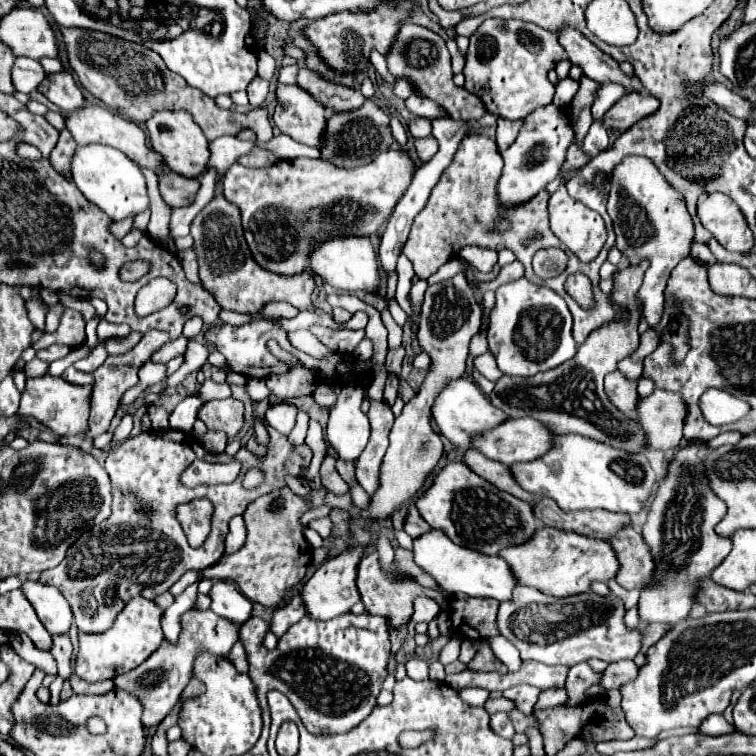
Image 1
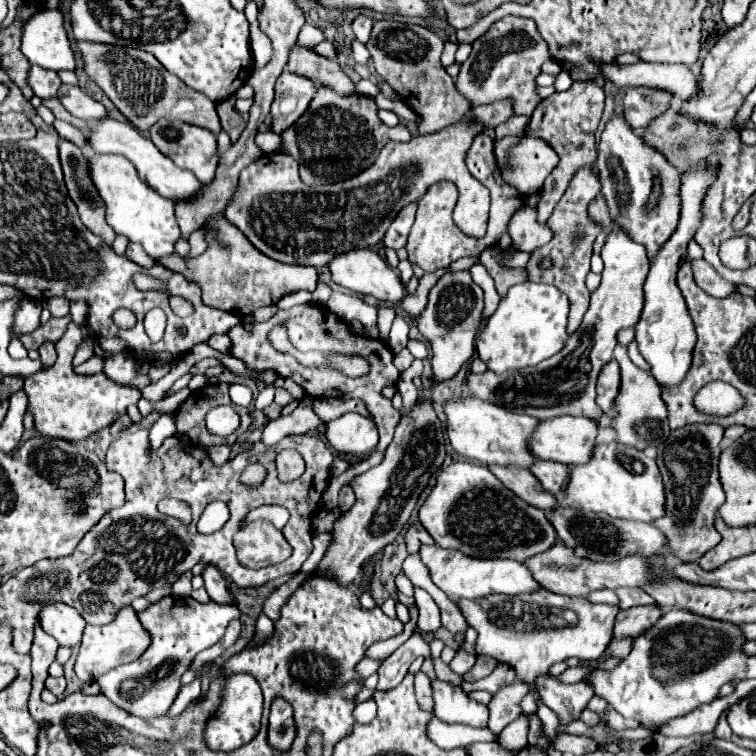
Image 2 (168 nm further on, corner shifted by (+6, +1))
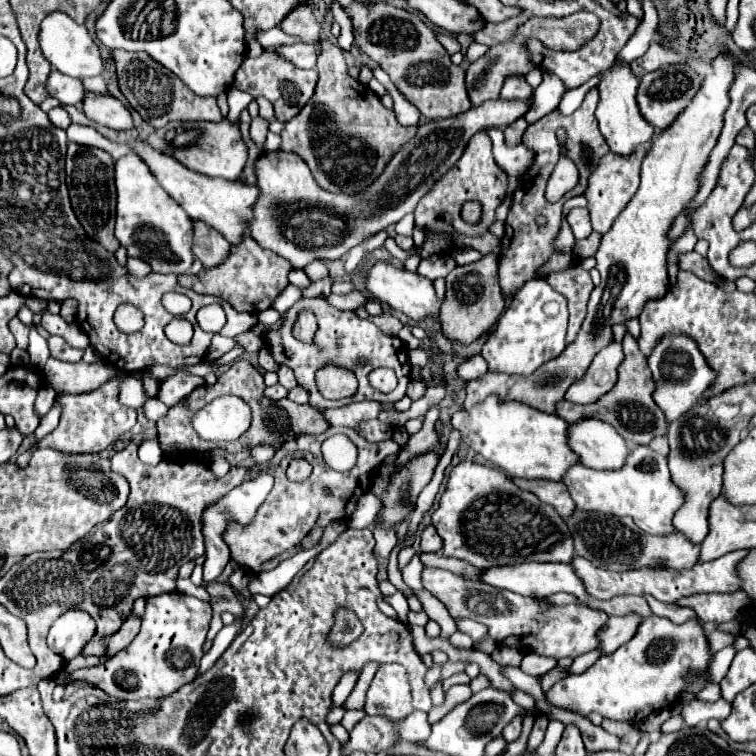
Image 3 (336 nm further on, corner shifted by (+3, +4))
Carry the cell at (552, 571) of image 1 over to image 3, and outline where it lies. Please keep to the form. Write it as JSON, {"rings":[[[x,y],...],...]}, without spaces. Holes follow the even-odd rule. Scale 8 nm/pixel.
{"rings":[[[747,550],[743,552],[731,552],[727,556],[721,556],[719,560],[711,560],[711,562],[697,562],[691,570],[671,570],[671,568],[639,568],[639,570],[629,570],[629,572],[609,572],[603,568],[593,566],[589,560],[585,558],[575,558],[571,564],[577,572],[577,576],[583,580],[589,596],[599,598],[599,600],[611,600],[613,596],[627,596],[627,594],[635,594],[635,596],[645,596],[651,594],[653,598],[657,598],[659,602],[675,602],[683,596],[691,596],[691,594],[701,594],[701,592],[735,592],[739,590],[741,582],[737,578],[737,562],[741,558],[747,556]]]}

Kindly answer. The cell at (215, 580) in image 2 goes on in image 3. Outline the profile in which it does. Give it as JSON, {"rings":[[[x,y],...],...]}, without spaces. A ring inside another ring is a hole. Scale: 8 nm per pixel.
{"rings":[[[261,474],[259,478],[255,480],[247,480],[245,484],[237,486],[235,490],[231,490],[223,500],[211,504],[205,508],[203,512],[203,536],[205,536],[205,554],[207,554],[207,560],[205,560],[205,568],[203,568],[203,580],[205,582],[213,582],[217,580],[217,576],[223,572],[225,564],[229,562],[229,548],[227,548],[227,542],[223,540],[223,534],[227,530],[227,524],[229,522],[237,522],[237,524],[249,524],[253,518],[255,518],[255,512],[257,508],[265,502],[267,494],[271,492],[273,488],[273,478],[269,474]]]}

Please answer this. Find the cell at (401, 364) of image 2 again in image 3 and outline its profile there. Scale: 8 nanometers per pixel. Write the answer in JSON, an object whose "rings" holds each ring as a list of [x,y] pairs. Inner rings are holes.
{"rings":[[[421,348],[419,350],[409,350],[409,360],[411,360],[413,366],[421,366],[421,368],[431,366],[431,354],[427,354]]]}

